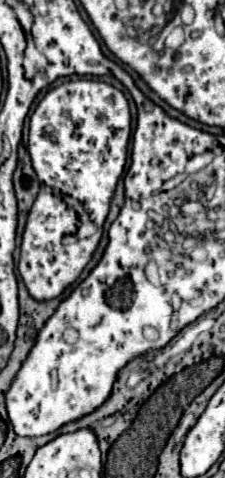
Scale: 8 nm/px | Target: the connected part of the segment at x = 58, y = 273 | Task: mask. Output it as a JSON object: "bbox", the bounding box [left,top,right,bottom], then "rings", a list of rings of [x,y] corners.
{"bbox":[18,187,102,301],"rings":[[[42,187],[27,217],[22,245],[20,245],[20,261],[18,261],[20,277],[28,293],[36,301],[50,301],[60,297],[72,283],[76,283],[76,279],[92,259],[92,253],[96,251],[102,233],[94,233],[88,239],[82,239],[72,245],[64,245],[62,239],[74,235],[76,229],[78,229],[78,213],[74,209],[66,209],[66,203],[60,197],[56,197],[50,189]]]}

